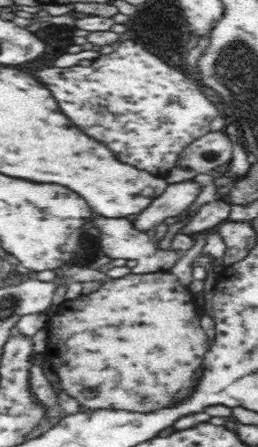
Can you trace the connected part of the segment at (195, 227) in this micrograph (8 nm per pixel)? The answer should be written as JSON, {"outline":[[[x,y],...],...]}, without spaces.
{"outline":[[[212,200],[200,206],[200,210],[181,231],[184,234],[198,234],[216,230],[216,226],[229,220],[231,207],[224,201]]]}

